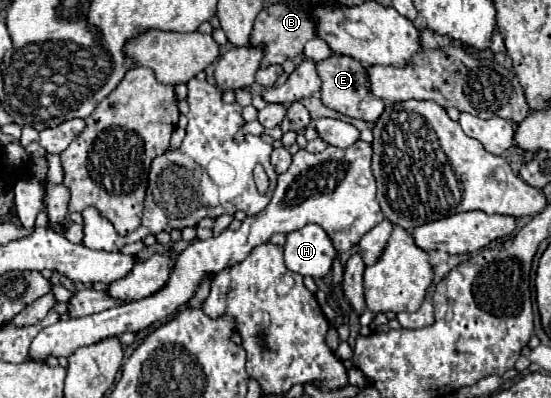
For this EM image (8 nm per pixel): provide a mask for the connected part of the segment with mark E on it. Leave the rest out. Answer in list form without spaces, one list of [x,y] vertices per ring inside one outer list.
[[[334,54],[328,60],[318,62],[316,68],[318,68],[318,74],[322,78],[322,88],[320,88],[322,96],[320,98],[328,108],[332,108],[332,110],[336,110],[336,112],[340,112],[348,118],[358,118],[358,120],[364,120],[364,122],[376,122],[380,118],[386,104],[370,94],[366,66],[362,66],[354,58]]]

